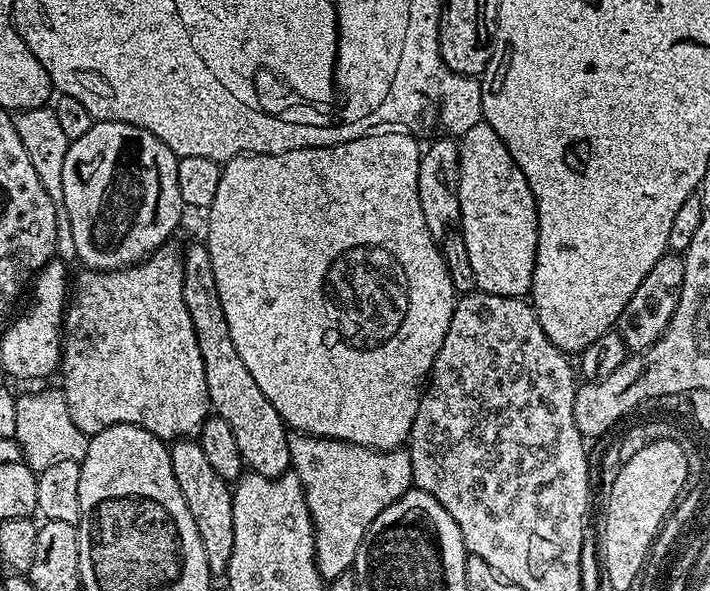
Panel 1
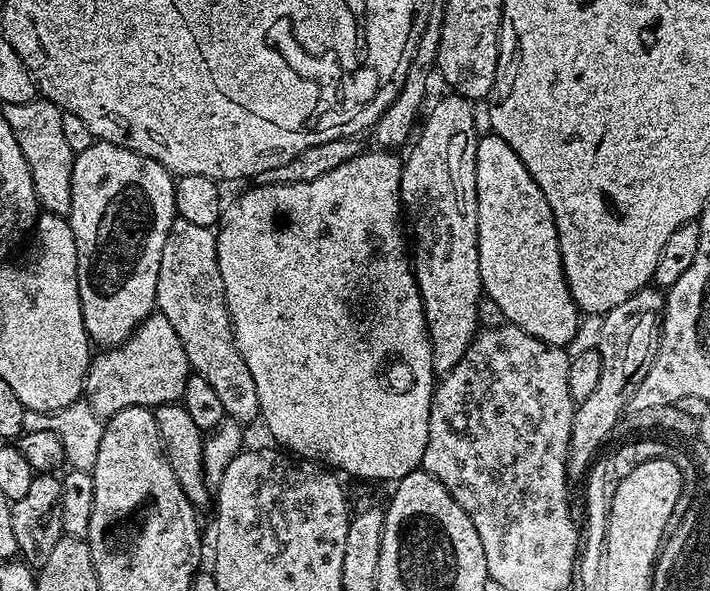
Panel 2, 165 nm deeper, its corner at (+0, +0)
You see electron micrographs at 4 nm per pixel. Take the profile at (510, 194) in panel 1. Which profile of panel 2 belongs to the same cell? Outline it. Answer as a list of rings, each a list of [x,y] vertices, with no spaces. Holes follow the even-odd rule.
[[[482,136],[476,142],[476,193],[478,194],[478,266],[483,295],[498,302],[505,321],[524,328],[547,344],[567,346],[579,328],[582,313],[568,289],[562,266],[558,230],[546,194],[534,182],[530,170],[510,150],[501,136]]]

